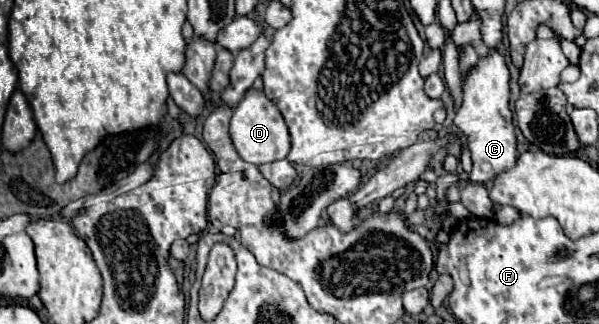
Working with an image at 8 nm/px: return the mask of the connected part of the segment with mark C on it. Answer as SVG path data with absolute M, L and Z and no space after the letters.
M489 48L479 64L463 80L463 102L455 114L455 126L467 138L473 154L471 182L489 182L499 172L511 168L517 160L515 128L509 110L509 68L505 64L501 48Z

